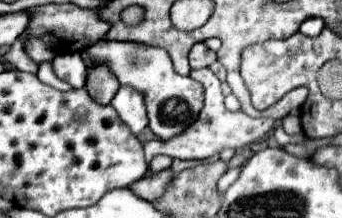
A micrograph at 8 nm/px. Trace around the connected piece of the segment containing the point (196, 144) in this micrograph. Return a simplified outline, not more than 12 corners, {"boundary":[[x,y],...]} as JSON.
{"boundary":[[211,69],[189,77],[205,87],[205,105],[179,135],[147,141],[145,157],[209,159],[259,143],[275,119],[223,105]]}

